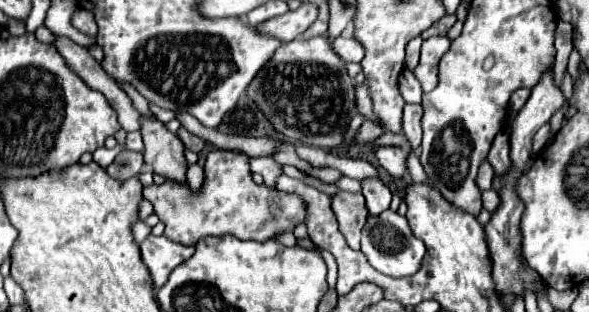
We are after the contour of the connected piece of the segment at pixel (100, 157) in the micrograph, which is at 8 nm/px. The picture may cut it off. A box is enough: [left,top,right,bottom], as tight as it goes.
[93,148,119,168]

